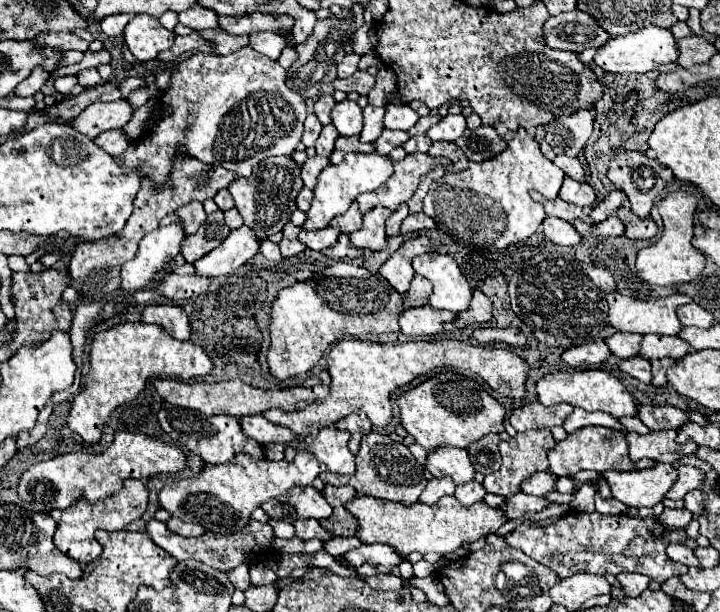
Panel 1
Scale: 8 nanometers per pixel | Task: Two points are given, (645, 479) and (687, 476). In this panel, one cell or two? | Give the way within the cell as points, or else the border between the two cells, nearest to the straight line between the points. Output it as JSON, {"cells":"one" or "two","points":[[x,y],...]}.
{"cells":"two","points":[[665,497],[666,492],[670,490],[672,484],[674,484],[675,482],[675,479],[677,479],[678,471],[676,470],[676,467]]}

